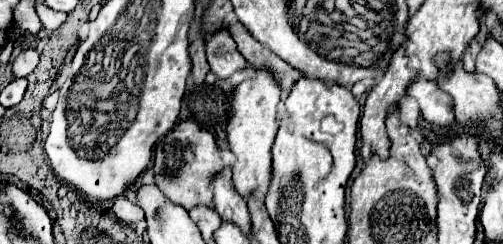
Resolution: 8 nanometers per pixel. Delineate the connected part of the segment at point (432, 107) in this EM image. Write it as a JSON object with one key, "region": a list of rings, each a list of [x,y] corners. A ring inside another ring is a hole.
{"region":[[[416,77],[408,85],[408,95],[412,95],[418,101],[420,113],[426,121],[436,125],[450,125],[454,121],[452,99],[448,99],[448,95],[440,91],[434,81]]]}

